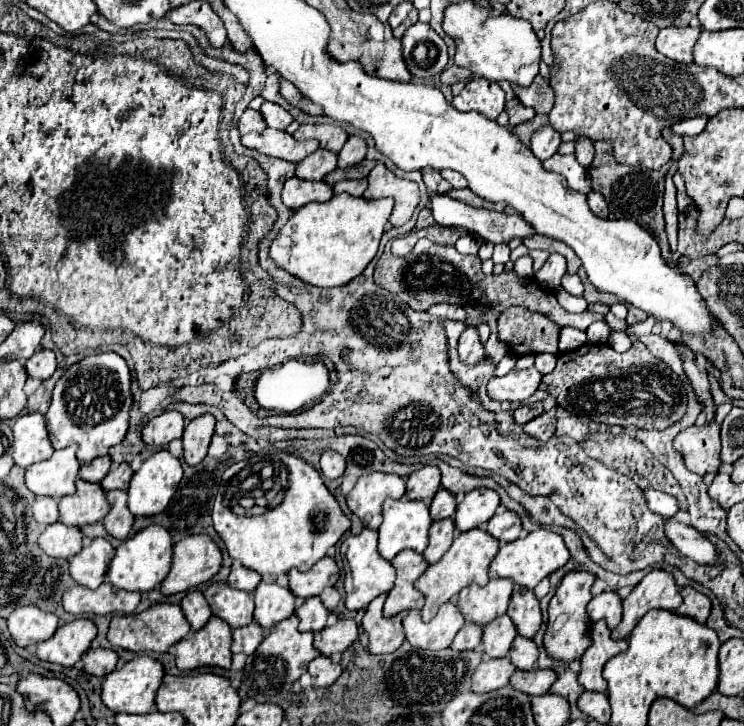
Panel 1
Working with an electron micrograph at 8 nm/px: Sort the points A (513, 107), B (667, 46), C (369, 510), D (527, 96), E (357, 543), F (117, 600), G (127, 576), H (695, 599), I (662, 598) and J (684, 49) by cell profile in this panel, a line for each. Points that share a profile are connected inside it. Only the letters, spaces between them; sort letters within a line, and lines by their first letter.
A
B J
C
D
E
F
G
H
I

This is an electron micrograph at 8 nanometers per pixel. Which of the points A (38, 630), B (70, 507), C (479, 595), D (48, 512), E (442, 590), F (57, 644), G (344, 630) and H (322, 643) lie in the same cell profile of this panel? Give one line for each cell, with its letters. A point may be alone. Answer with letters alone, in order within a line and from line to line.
A
B
C
D
E
F
G H

